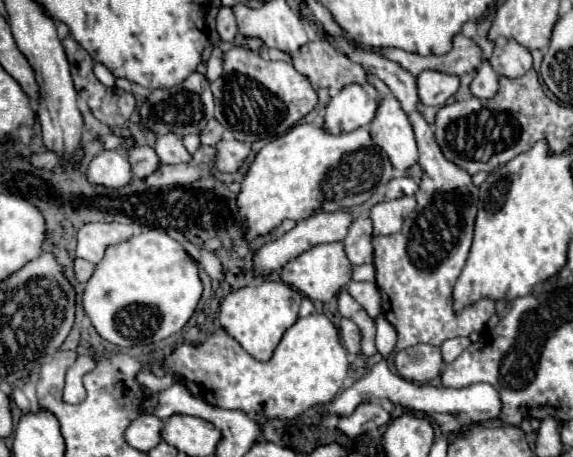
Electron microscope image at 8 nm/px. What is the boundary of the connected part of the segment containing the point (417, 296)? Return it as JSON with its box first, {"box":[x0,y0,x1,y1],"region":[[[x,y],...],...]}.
{"box":[333,41,495,349],"region":[[[333,41],[351,61],[363,65],[369,73],[377,75],[391,89],[393,97],[399,99],[401,107],[413,123],[413,131],[419,145],[419,165],[423,179],[417,191],[417,207],[405,219],[405,225],[393,237],[375,237],[375,271],[377,289],[383,297],[383,313],[387,321],[397,329],[397,349],[407,349],[417,343],[441,345],[451,337],[469,337],[473,331],[481,331],[489,317],[495,313],[493,299],[481,299],[463,311],[453,311],[453,285],[467,261],[473,221],[477,213],[477,187],[471,183],[471,175],[457,169],[451,161],[445,161],[437,141],[433,141],[431,125],[417,111],[417,89],[415,77],[401,65],[365,49],[349,49],[345,41]]]}

